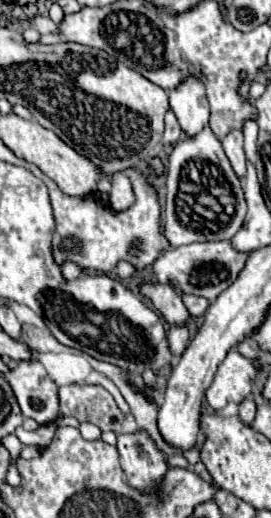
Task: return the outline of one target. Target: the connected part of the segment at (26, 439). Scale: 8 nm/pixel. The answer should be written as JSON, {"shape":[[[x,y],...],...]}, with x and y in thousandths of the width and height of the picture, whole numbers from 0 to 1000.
{"shape":[[[162,819],[162,822],[148,822],[125,834],[96,834],[89,826],[66,826],[59,830],[59,842],[66,842],[66,849],[81,857],[140,857],[140,861],[162,865],[192,849],[199,830],[207,830],[207,819]]]}

